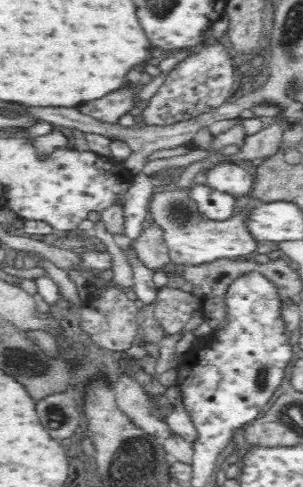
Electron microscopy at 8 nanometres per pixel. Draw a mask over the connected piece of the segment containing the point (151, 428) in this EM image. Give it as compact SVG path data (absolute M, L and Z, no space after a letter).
M122 374L112 388L118 411L146 434L164 438L169 426L152 415L144 388L127 374Z

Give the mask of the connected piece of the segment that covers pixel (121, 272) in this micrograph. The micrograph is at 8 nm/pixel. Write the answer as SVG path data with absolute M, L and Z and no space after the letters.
M101 219L95 222L93 233L105 244L112 256L112 271L108 278L124 290L132 289L134 286L133 269L122 249L118 247L115 237L104 230L104 222Z

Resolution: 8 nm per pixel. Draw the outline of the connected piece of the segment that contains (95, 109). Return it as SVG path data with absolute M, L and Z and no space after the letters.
M124 88L124 90L108 94L106 98L92 100L92 102L80 106L80 112L89 114L104 122L118 122L118 116L124 114L124 112L128 112L132 108L133 97L132 90Z

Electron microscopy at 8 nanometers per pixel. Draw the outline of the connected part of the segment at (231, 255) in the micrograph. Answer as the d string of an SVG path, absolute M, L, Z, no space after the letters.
M170 187L153 195L148 204L153 220L162 227L163 239L172 266L190 268L220 259L236 259L256 250L258 242L244 226L244 217L254 207L255 197L251 196L240 212L226 218L226 220L200 222L200 215L196 215L196 207L184 198L187 190L188 188L174 190Z

